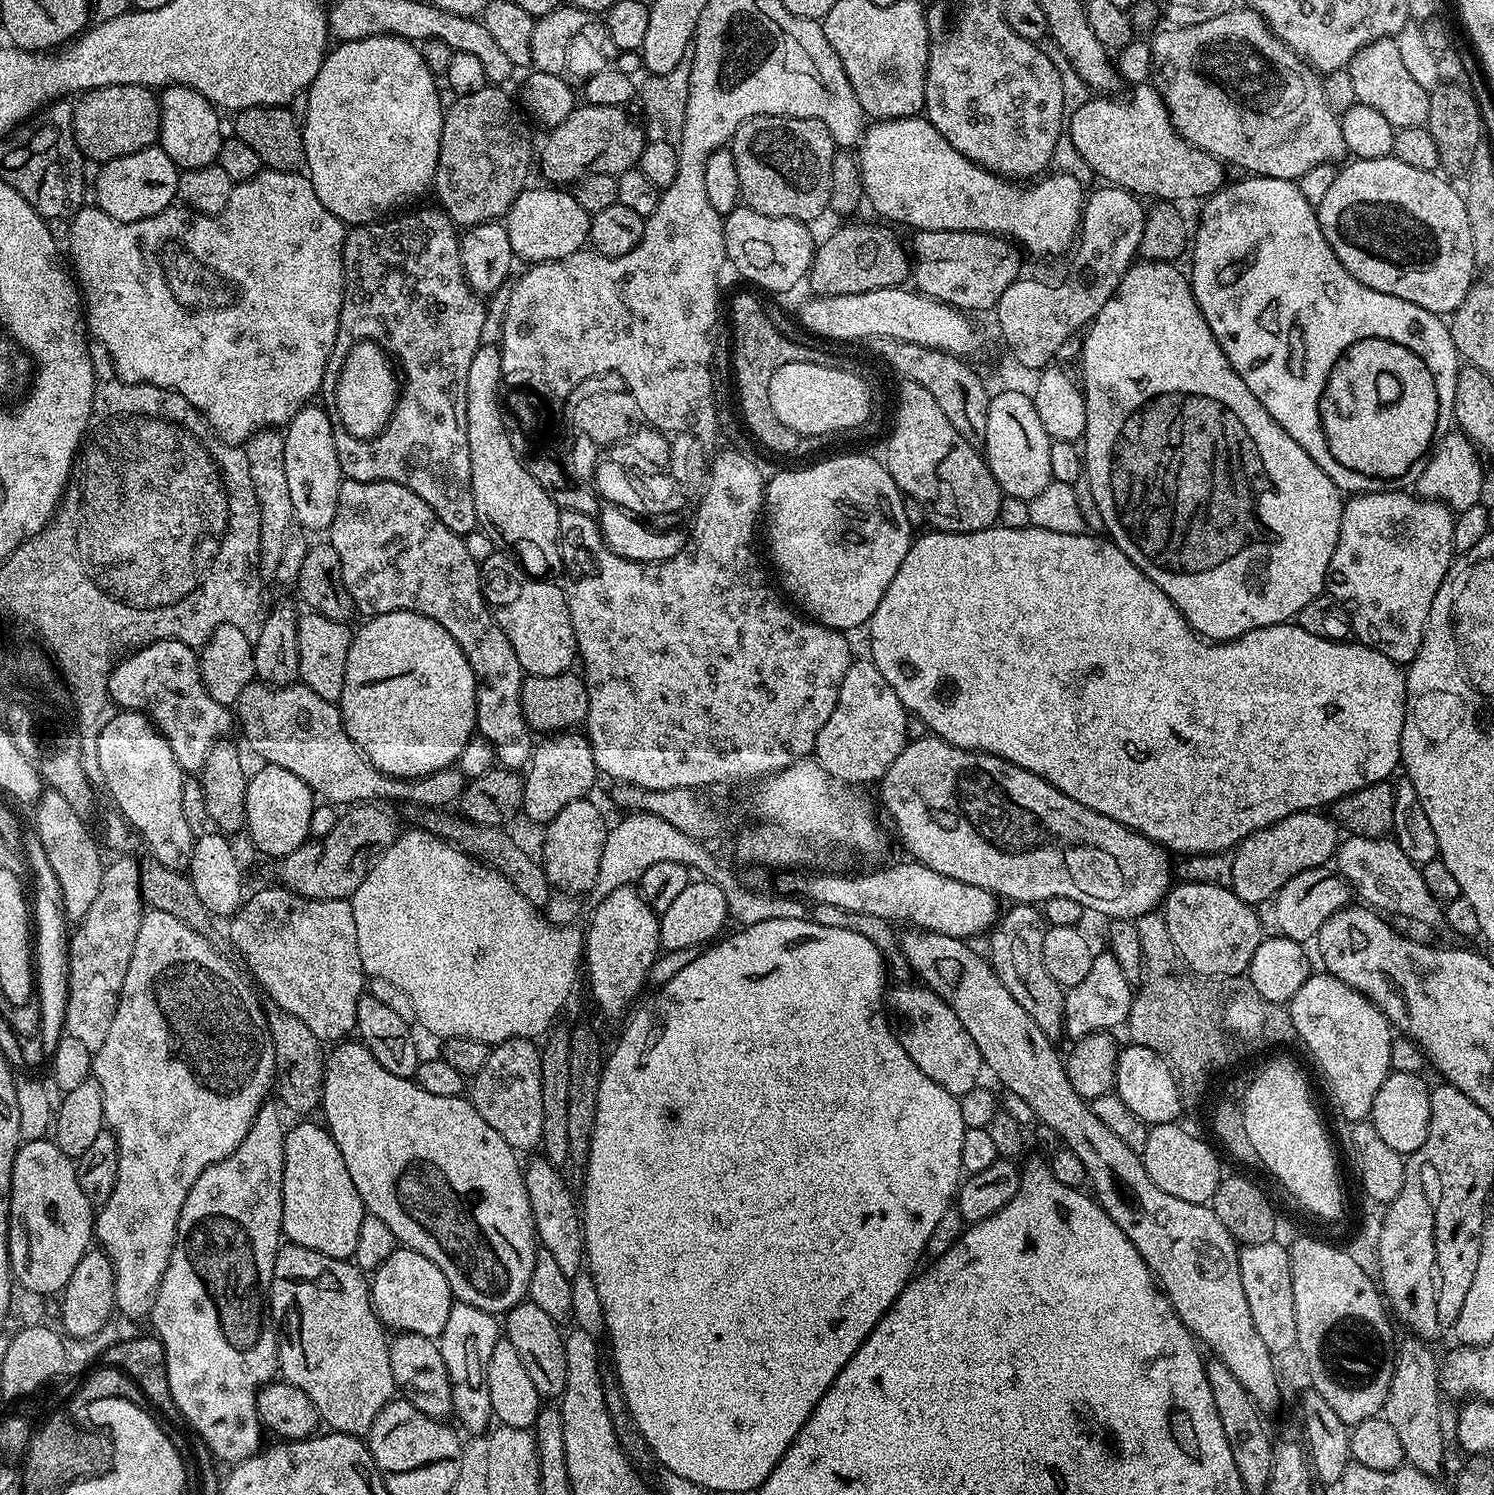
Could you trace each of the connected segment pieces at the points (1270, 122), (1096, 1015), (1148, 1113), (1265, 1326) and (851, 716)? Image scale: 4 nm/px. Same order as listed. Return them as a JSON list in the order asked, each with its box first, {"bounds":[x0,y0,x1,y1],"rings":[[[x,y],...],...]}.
[{"bounds":[1151,6,1348,181],"rings":[[[1237,6],[1231,8],[1226,14],[1218,14],[1218,18],[1210,18],[1210,22],[1198,22],[1194,26],[1165,27],[1165,32],[1160,32],[1156,37],[1151,37],[1152,45],[1152,71],[1154,83],[1160,89],[1160,96],[1168,107],[1168,113],[1172,119],[1172,125],[1176,127],[1176,133],[1180,135],[1187,144],[1192,144],[1198,150],[1210,154],[1214,159],[1223,162],[1225,165],[1233,164],[1241,168],[1241,173],[1253,176],[1265,176],[1266,178],[1282,178],[1283,180],[1299,181],[1306,170],[1314,170],[1314,166],[1340,162],[1345,159],[1348,152],[1346,142],[1342,142],[1342,126],[1339,115],[1330,110],[1324,93],[1324,82],[1321,73],[1310,67],[1304,59],[1290,46],[1286,46],[1275,34],[1270,31],[1268,24],[1252,8]]]},{"bounds":[1064,950,1134,1038],"rings":[[[1107,950],[1097,951],[1092,957],[1090,974],[1078,982],[1078,986],[1067,989],[1065,1000],[1064,1027],[1065,1033],[1072,1038],[1089,1036],[1095,1032],[1116,1030],[1119,1026],[1127,1025],[1130,1006],[1134,995],[1134,986],[1126,982],[1126,974],[1122,974],[1122,966]]]},{"bounds":[1114,1043,1182,1124],"rings":[[[1129,1043],[1128,1048],[1121,1047],[1116,1057],[1116,1082],[1114,1091],[1117,1096],[1138,1114],[1145,1124],[1170,1124],[1179,1121],[1182,1113],[1180,1091],[1172,1073],[1172,1067],[1158,1055],[1141,1044]]]},{"bounds":[1240,1240,1298,1354],"rings":[[[1276,1240],[1241,1247],[1240,1277],[1246,1303],[1250,1306],[1250,1318],[1254,1318],[1254,1330],[1258,1330],[1262,1342],[1266,1342],[1274,1354],[1293,1351],[1298,1338],[1298,1322],[1294,1314],[1294,1282],[1289,1249],[1285,1245],[1283,1248]]]},{"bounds":[814,658,909,786],"rings":[[[868,658],[853,659],[840,687],[840,697],[834,706],[834,714],[830,714],[826,726],[822,726],[822,730],[818,730],[814,759],[822,766],[822,770],[826,770],[826,774],[830,774],[842,784],[849,786],[875,785],[886,774],[886,770],[890,770],[894,758],[898,758],[898,754],[902,754],[904,745],[909,741],[906,734],[908,717],[909,713],[904,711],[898,694],[894,694],[894,690],[890,690],[890,682],[886,682],[886,678],[882,678],[882,674],[878,674],[878,666],[874,666],[871,659]]]}]

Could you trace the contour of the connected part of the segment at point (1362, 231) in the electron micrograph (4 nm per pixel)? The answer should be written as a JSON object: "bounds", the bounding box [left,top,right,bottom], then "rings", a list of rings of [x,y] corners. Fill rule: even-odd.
{"bounds":[1315,154,1478,318],"rings":[[[1391,154],[1382,158],[1353,159],[1351,163],[1345,163],[1343,165],[1345,168],[1341,167],[1337,171],[1334,183],[1330,185],[1330,191],[1323,196],[1320,204],[1315,205],[1316,217],[1322,228],[1322,234],[1326,238],[1326,242],[1330,244],[1330,250],[1334,250],[1338,262],[1342,262],[1342,266],[1358,282],[1362,282],[1362,286],[1370,286],[1370,290],[1378,290],[1378,294],[1390,294],[1394,298],[1402,298],[1402,302],[1414,302],[1414,306],[1422,306],[1422,310],[1433,312],[1435,316],[1441,318],[1455,312],[1458,306],[1462,306],[1466,294],[1471,290],[1474,283],[1472,275],[1475,274],[1476,268],[1478,269],[1474,238],[1470,234],[1470,218],[1464,205],[1464,196],[1461,193],[1456,193],[1455,186],[1447,184],[1447,182],[1452,182],[1445,179],[1443,175],[1426,170],[1417,170],[1414,166],[1406,166],[1406,162],[1402,162],[1398,157]]]}

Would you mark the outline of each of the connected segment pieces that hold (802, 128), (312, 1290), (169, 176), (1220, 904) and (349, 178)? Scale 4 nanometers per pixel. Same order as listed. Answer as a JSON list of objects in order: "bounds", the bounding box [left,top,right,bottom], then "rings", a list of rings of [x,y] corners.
[{"bounds":[731,116,837,222],"rings":[[[755,116],[731,138],[743,203],[767,216],[813,222],[829,211],[830,170],[837,146],[821,120]]]},{"bounds":[270,1242,398,1437],"rings":[[[291,1242],[281,1243],[279,1250],[274,1258],[274,1274],[272,1275],[272,1290],[270,1293],[270,1307],[272,1309],[272,1319],[276,1326],[276,1335],[278,1343],[276,1354],[278,1357],[278,1372],[287,1383],[298,1386],[310,1402],[318,1410],[321,1421],[333,1432],[344,1432],[348,1436],[367,1437],[370,1426],[374,1426],[374,1418],[378,1413],[388,1405],[397,1395],[398,1389],[394,1382],[394,1370],[390,1370],[390,1356],[388,1354],[389,1337],[386,1335],[386,1329],[381,1324],[380,1319],[376,1317],[376,1311],[372,1308],[372,1294],[369,1281],[365,1273],[356,1267],[355,1263],[348,1260],[339,1260],[330,1258],[326,1254],[318,1254],[314,1250],[306,1250],[306,1246],[298,1246]]]},{"bounds":[95,146,181,224],"rings":[[[158,146],[143,148],[122,158],[103,161],[96,176],[95,207],[101,208],[110,218],[125,224],[150,218],[162,210],[173,207],[177,199],[176,191],[180,181],[181,169]]]},{"bounds":[1162,883,1262,976],"rings":[[[1177,883],[1162,901],[1162,915],[1166,930],[1170,930],[1170,942],[1174,942],[1176,952],[1191,972],[1200,976],[1243,976],[1247,973],[1262,939],[1260,916],[1253,905],[1242,902],[1231,887],[1210,884]]]},{"bounds":[301,35,445,226],"rings":[[[378,35],[362,38],[361,40],[346,40],[337,43],[335,46],[336,49],[333,47],[325,55],[322,66],[306,93],[308,109],[304,112],[304,120],[302,116],[301,125],[306,174],[314,186],[314,192],[317,194],[318,200],[322,202],[322,206],[330,210],[345,225],[355,226],[375,223],[384,215],[401,209],[398,207],[418,199],[427,189],[428,191],[431,189],[436,177],[436,163],[440,153],[445,109],[442,104],[440,108],[440,92],[436,89],[437,77],[428,69],[426,62],[422,62],[422,54],[415,43],[400,39],[397,36]]]}]

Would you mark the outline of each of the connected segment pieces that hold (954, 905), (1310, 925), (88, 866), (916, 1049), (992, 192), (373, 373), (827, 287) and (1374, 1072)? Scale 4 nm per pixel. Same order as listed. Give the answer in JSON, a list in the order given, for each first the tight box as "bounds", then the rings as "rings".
[{"bounds":[804,862,1001,941],"rings":[[[907,862],[897,868],[880,868],[877,872],[868,872],[865,876],[839,876],[836,872],[820,872],[812,876],[804,884],[804,892],[811,903],[826,903],[843,911],[856,911],[858,914],[877,915],[878,918],[896,922],[905,920],[905,925],[915,926],[921,930],[946,934],[950,938],[967,941],[968,936],[976,936],[979,932],[987,933],[996,924],[1001,915],[998,898],[990,890],[982,890],[982,886],[970,886],[966,882],[958,882],[954,878],[946,878],[946,874],[930,870],[930,866]]]},{"bounds":[1271,867,1354,942],"rings":[[[1331,867],[1307,868],[1286,882],[1276,891],[1271,905],[1272,916],[1276,919],[1275,931],[1281,936],[1301,942],[1315,941],[1320,935],[1322,926],[1334,914],[1349,907],[1354,893],[1347,880]]]},{"bounds":[36,790,106,922],"rings":[[[48,790],[41,795],[36,808],[37,836],[61,887],[64,917],[68,922],[86,918],[86,910],[90,910],[94,898],[98,898],[98,890],[102,890],[106,867],[106,860],[100,857],[101,845],[92,841],[92,832],[84,823],[85,817],[80,816],[78,810],[74,810],[74,806],[62,798],[62,794]]]},{"bounds":[886,982,982,1098],"rings":[[[916,982],[897,983],[887,989],[886,1011],[902,1050],[910,1054],[914,1066],[918,1066],[930,1082],[938,1082],[942,1090],[957,1098],[981,1083],[982,1061],[978,1046],[974,1038],[966,1034],[966,1026],[958,1022],[958,1014],[954,1014],[938,994]]]},{"bounds":[858,115,1086,256],"rings":[[[923,115],[869,123],[860,137],[858,163],[867,203],[872,203],[878,215],[893,220],[888,221],[893,225],[905,224],[911,230],[921,232],[991,232],[993,236],[1007,238],[1017,245],[1024,244],[1023,251],[1032,256],[1067,253],[1080,230],[1086,188],[1080,185],[1077,177],[1057,171],[1054,176],[1045,175],[1035,182],[1025,183],[1028,185],[1023,188],[1020,185],[1023,183],[988,172],[970,158],[958,154],[958,150],[954,150],[954,146],[950,146]]]},{"bounds":[334,340,399,439],"rings":[[[361,340],[351,348],[339,378],[334,382],[336,418],[352,437],[372,439],[385,428],[392,417],[399,396],[399,385],[395,367],[384,349],[371,340]]]},{"bounds":[806,224,910,296],"rings":[[[848,224],[837,232],[832,232],[817,243],[816,253],[806,277],[806,284],[813,288],[816,296],[841,296],[842,294],[862,294],[870,290],[899,288],[910,276],[910,252],[900,245],[900,240],[891,232],[893,229],[879,228],[876,224]]]},{"bounds":[1287,970,1394,1122],"rings":[[[1320,970],[1309,975],[1306,982],[1294,994],[1287,1005],[1292,1015],[1292,1025],[1299,1043],[1308,1047],[1310,1055],[1316,1059],[1322,1075],[1328,1079],[1328,1088],[1336,1099],[1336,1108],[1348,1122],[1367,1120],[1372,1115],[1374,1094],[1378,1086],[1392,1071],[1390,1050],[1394,1039],[1394,1029],[1388,1019],[1380,1013],[1358,990],[1346,986],[1338,978]]]}]

